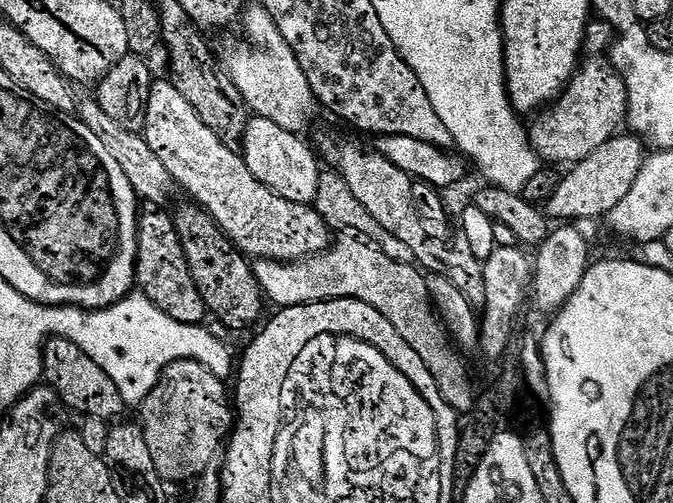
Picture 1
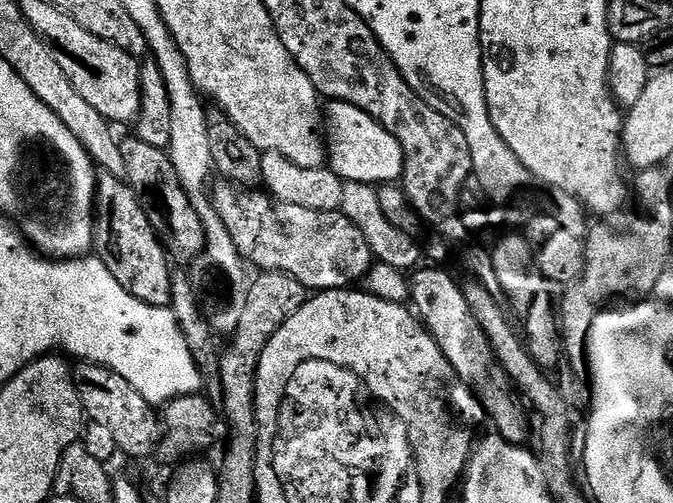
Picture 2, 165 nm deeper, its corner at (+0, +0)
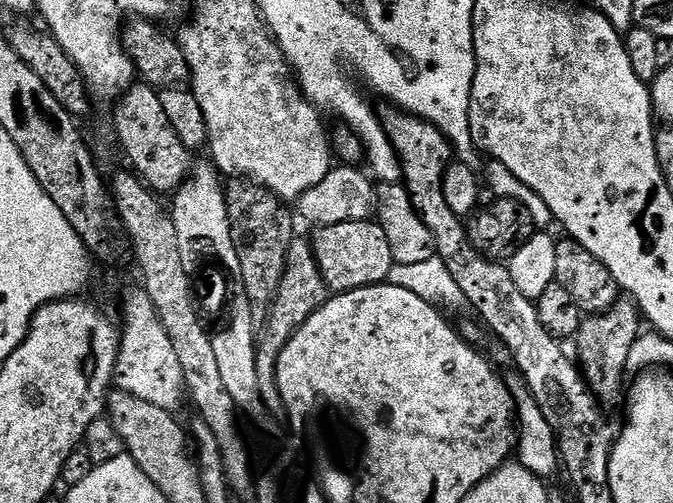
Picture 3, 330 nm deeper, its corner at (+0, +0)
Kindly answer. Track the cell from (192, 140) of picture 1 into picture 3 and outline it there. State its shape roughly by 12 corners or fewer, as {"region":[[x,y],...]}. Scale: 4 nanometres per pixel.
{"region":[[338,222],[311,237],[333,293],[382,284],[393,266],[378,222]]}

